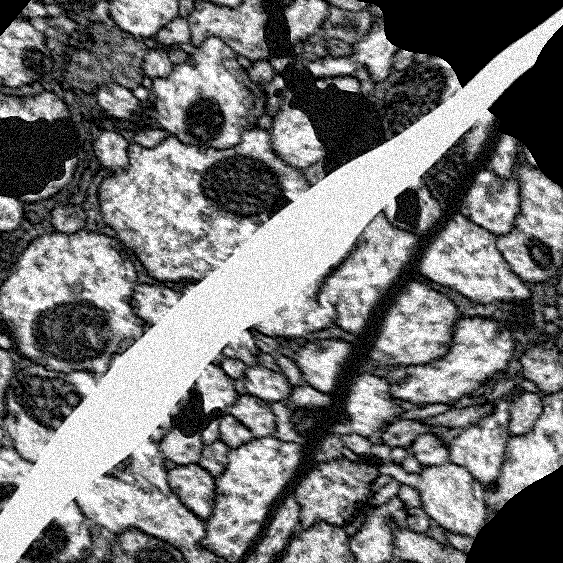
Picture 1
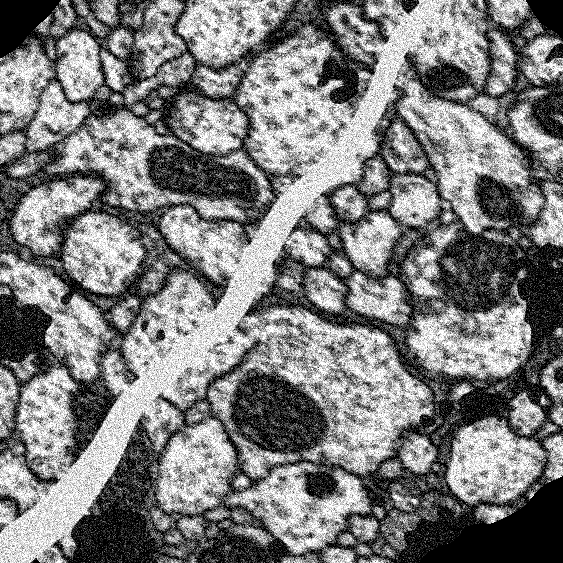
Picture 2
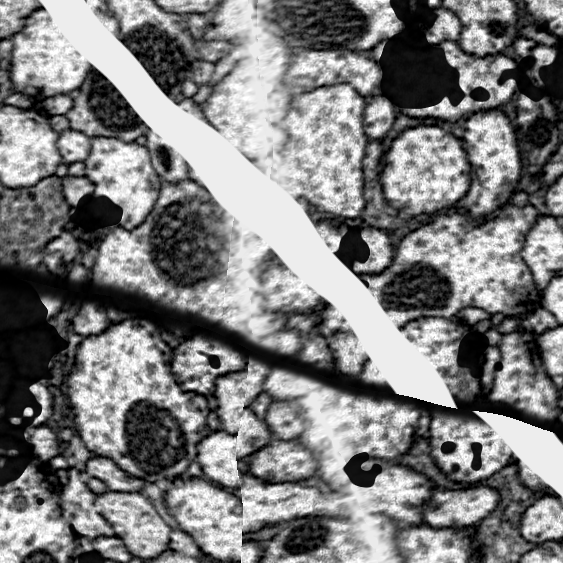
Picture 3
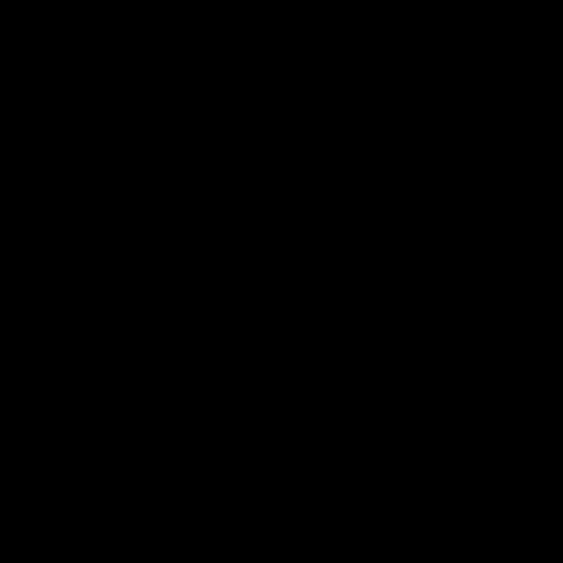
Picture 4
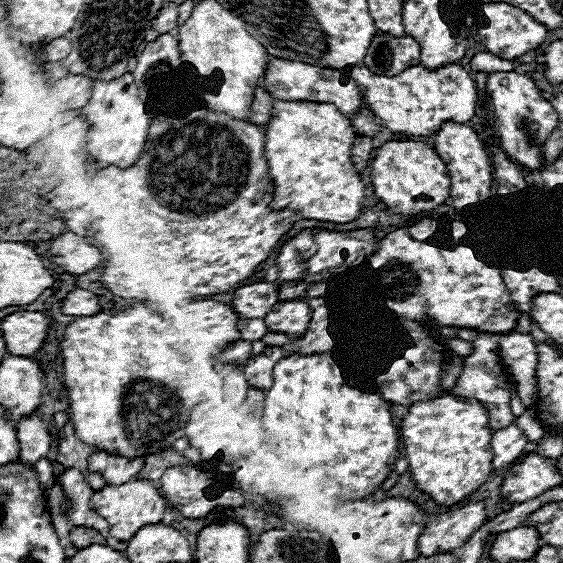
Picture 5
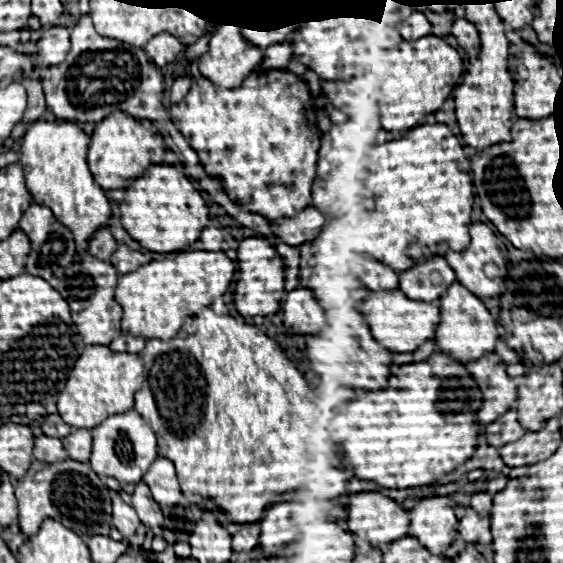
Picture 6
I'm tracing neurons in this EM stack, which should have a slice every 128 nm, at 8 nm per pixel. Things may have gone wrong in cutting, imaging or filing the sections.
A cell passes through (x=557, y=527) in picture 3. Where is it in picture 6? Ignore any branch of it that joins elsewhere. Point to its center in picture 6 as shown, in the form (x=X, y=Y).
(x=512, y=5)

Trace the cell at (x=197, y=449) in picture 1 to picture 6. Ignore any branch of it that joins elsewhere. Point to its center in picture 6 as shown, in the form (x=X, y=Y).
(x=470, y=330)

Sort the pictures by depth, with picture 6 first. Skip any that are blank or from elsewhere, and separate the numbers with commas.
6, 5, 3, 2, 1

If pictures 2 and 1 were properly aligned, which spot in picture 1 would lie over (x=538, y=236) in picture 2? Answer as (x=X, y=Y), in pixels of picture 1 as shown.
(x=14, y=372)

